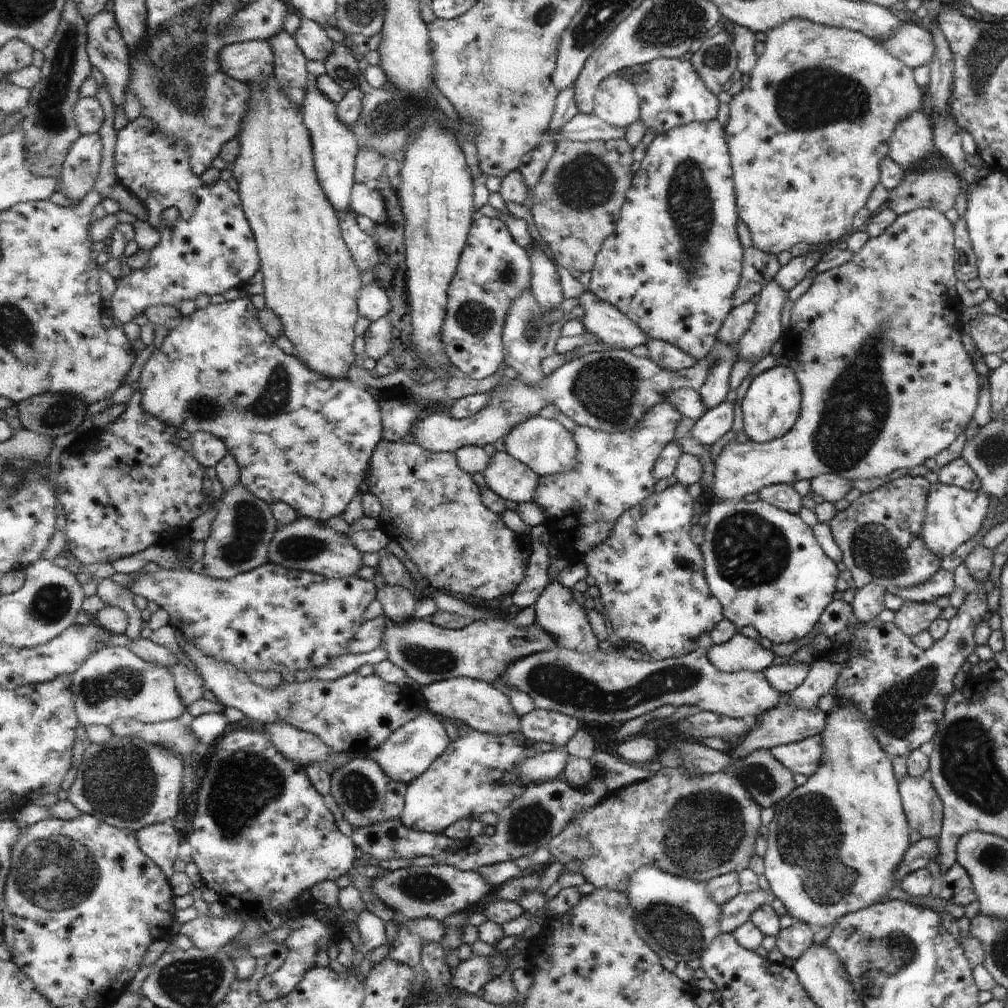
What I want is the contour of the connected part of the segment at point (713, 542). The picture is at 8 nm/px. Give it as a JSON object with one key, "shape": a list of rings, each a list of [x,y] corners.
{"shape":[[[713,501],[706,514],[709,520],[703,528],[700,547],[701,552],[705,552],[704,576],[709,576],[712,596],[725,604],[725,619],[736,629],[751,626],[761,638],[773,644],[807,637],[825,606],[831,603],[838,575],[836,564],[823,554],[811,528],[803,524],[798,515],[777,510],[764,501]]]}

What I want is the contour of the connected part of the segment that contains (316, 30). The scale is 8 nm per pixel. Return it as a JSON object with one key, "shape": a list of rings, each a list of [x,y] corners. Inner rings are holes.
{"shape":[[[305,17],[301,19],[294,38],[308,60],[319,60],[322,63],[333,54],[337,46],[337,42],[327,36],[323,26]]]}

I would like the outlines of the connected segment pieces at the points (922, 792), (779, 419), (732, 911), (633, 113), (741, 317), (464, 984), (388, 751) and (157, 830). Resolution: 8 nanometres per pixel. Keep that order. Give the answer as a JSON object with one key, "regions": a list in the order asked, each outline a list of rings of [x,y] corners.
{"regions":[[[[907,774],[896,782],[896,786],[909,829],[919,832],[921,838],[938,838],[943,812],[935,788],[923,778]]],[[[783,361],[748,379],[739,396],[743,412],[743,434],[752,442],[765,443],[784,436],[799,416],[801,390],[797,378]]],[[[756,890],[749,894],[737,894],[728,902],[721,905],[722,916],[720,920],[720,933],[731,933],[741,924],[749,921],[751,912],[759,906],[769,905],[774,899],[772,893],[767,890]]],[[[612,75],[600,85],[594,114],[613,128],[627,128],[641,119],[641,98],[633,81]]],[[[749,301],[733,307],[724,320],[716,342],[721,342],[725,346],[737,346],[744,337],[744,333],[751,326],[755,316],[756,304]]],[[[474,957],[468,961],[452,962],[451,986],[463,994],[477,994],[479,990],[494,979],[489,957]]],[[[425,712],[423,716],[397,730],[379,749],[371,751],[370,758],[375,760],[395,782],[411,784],[429,770],[431,764],[447,751],[449,744],[451,744],[449,734],[443,728],[441,721],[435,718],[435,713]]],[[[162,823],[143,828],[137,832],[137,837],[141,850],[164,870],[165,876],[171,881],[176,874],[175,860],[178,859],[179,846],[183,843],[179,832],[173,826]]]]}

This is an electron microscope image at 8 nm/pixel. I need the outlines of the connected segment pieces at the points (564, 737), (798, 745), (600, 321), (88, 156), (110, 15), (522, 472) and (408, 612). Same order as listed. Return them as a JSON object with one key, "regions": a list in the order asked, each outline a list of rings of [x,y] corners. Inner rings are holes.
{"regions":[[[[534,709],[521,717],[521,733],[527,740],[549,743],[564,749],[583,728],[580,720],[553,710]]],[[[821,734],[812,735],[804,740],[779,745],[769,749],[771,756],[783,764],[793,775],[807,777],[815,774],[821,766]]],[[[585,292],[578,298],[584,308],[582,320],[586,330],[601,338],[607,346],[633,349],[649,342],[649,336],[631,320],[612,306],[599,300],[593,292]]],[[[99,134],[82,135],[71,148],[71,152],[66,157],[63,164],[63,172],[61,172],[61,178],[65,189],[63,194],[69,200],[67,207],[75,208],[77,204],[83,202],[83,198],[88,196],[94,191],[96,180],[99,178],[103,164],[104,144]]],[[[101,12],[89,21],[87,53],[92,66],[96,67],[107,81],[109,93],[113,96],[115,108],[125,102],[125,92],[128,90],[132,78],[132,70],[129,68],[130,51],[123,39],[122,31],[117,24],[114,12]]],[[[506,451],[496,452],[491,457],[489,468],[482,474],[486,477],[489,489],[505,501],[513,501],[521,506],[537,500],[541,477]]],[[[379,579],[377,601],[381,603],[385,616],[397,624],[417,618],[415,616],[415,596],[413,590],[401,585],[391,585]]]]}

